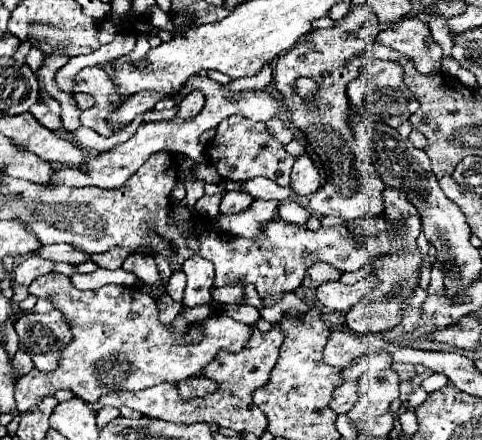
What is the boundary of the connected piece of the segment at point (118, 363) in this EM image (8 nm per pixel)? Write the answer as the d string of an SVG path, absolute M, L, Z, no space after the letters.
M46 273L32 281L30 293L50 299L54 307L64 313L74 339L62 351L60 367L56 371L37 372L34 368L22 376L16 391L16 405L20 411L40 405L44 397L54 395L58 389L68 389L80 399L96 403L112 391L142 391L164 381L178 383L198 375L198 371L206 367L220 349L240 351L250 337L246 325L226 315L214 315L192 323L202 333L198 343L190 341L192 325L188 325L180 337L174 337L172 325L160 321L154 297L140 287L104 285L94 291L80 291L74 287L70 277L62 273Z

